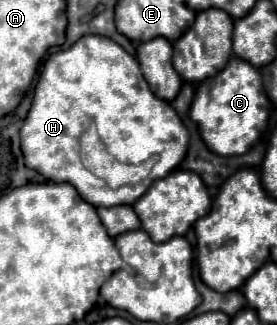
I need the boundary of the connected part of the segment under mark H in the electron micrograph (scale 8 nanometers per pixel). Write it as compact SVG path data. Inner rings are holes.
M87 34L67 50L59 50L45 60L43 72L35 86L31 110L21 128L21 150L27 168L37 170L51 182L73 184L79 196L83 196L83 200L93 206L133 204L151 186L153 178L157 180L159 176L167 176L179 166L189 150L189 130L171 108L171 104L167 100L159 100L149 90L149 84L143 80L137 60L129 52L125 52L111 38ZM101 114L107 120L119 124L151 128L155 136L163 140L163 150L151 156L155 158L155 164L151 166L151 172L143 182L135 186L109 188L105 180L83 166L81 136L89 128L97 130L95 118L99 118Z

